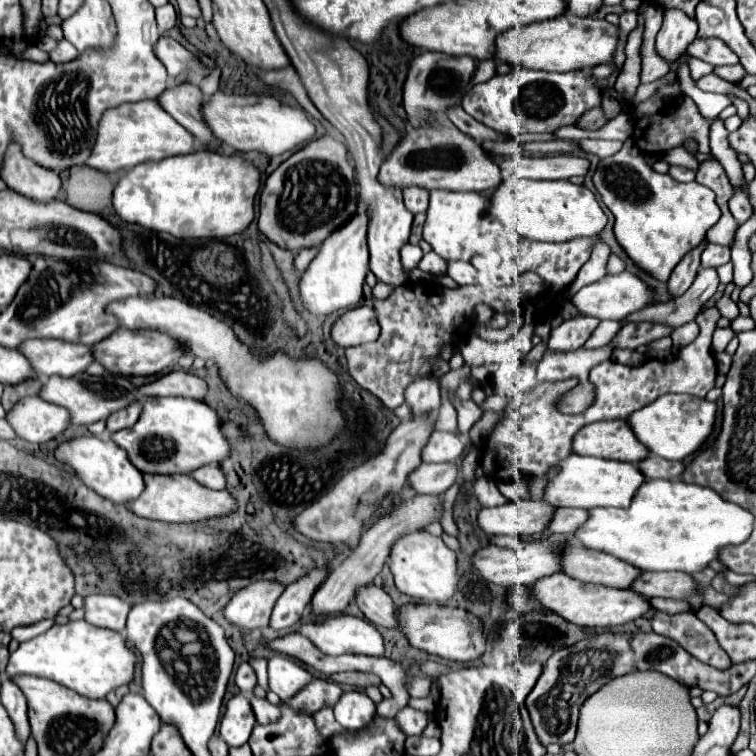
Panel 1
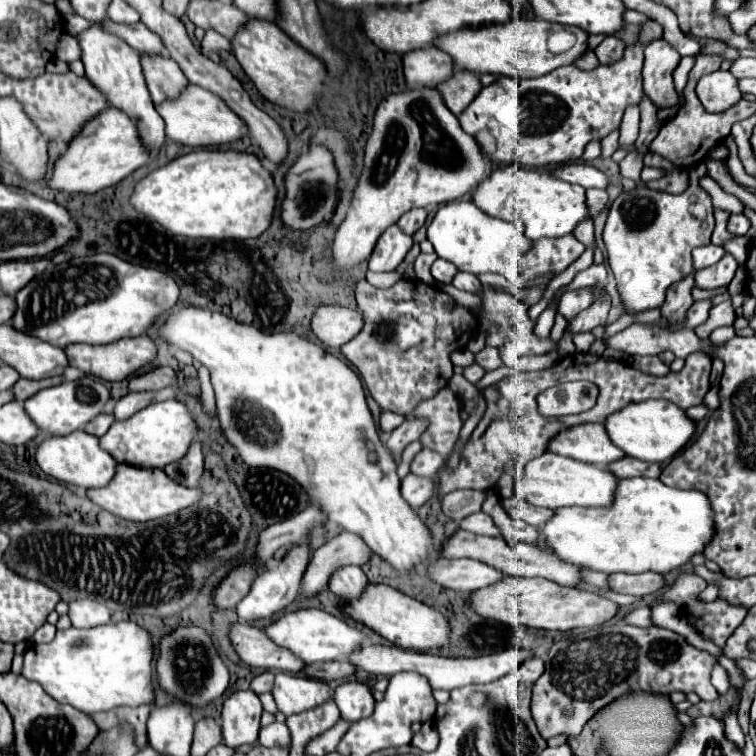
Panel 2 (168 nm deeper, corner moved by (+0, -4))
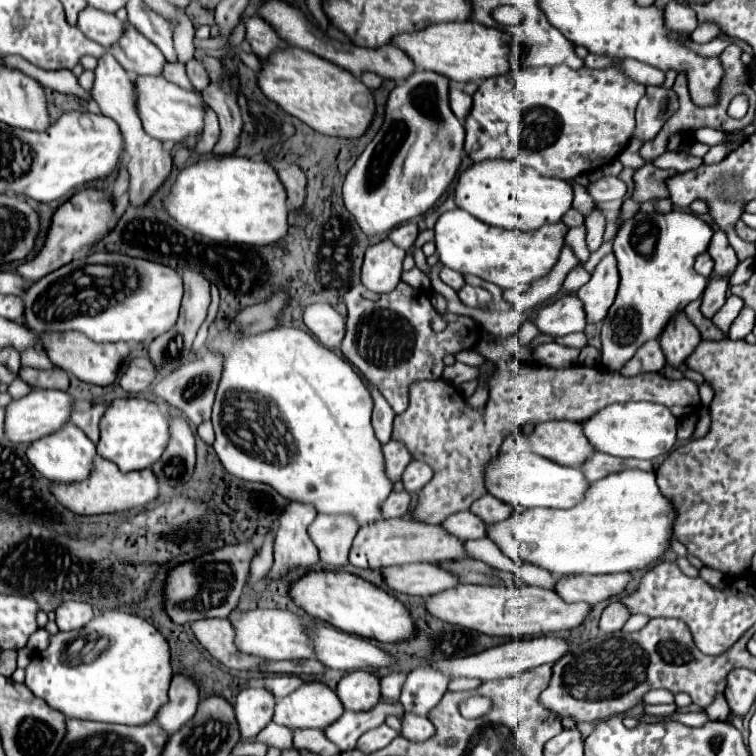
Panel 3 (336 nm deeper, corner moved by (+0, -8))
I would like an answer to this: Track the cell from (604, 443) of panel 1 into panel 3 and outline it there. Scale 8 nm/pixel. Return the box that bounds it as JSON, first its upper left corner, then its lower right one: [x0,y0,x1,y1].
[529,422,595,466]

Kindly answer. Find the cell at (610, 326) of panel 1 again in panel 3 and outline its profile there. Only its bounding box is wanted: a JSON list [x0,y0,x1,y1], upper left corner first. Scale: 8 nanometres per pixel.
[555,332,587,348]

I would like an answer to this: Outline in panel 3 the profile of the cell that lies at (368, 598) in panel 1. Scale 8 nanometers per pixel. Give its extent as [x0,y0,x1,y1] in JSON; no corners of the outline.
[309,516,357,570]

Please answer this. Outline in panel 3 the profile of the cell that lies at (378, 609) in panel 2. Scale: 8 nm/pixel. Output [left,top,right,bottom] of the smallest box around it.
[289,572,415,642]

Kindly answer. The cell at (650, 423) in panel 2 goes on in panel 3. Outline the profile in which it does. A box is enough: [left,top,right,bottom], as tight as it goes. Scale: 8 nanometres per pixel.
[583,402,677,460]

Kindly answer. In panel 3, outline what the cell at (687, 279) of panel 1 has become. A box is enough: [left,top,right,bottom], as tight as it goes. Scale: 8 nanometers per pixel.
[659,310,699,366]

